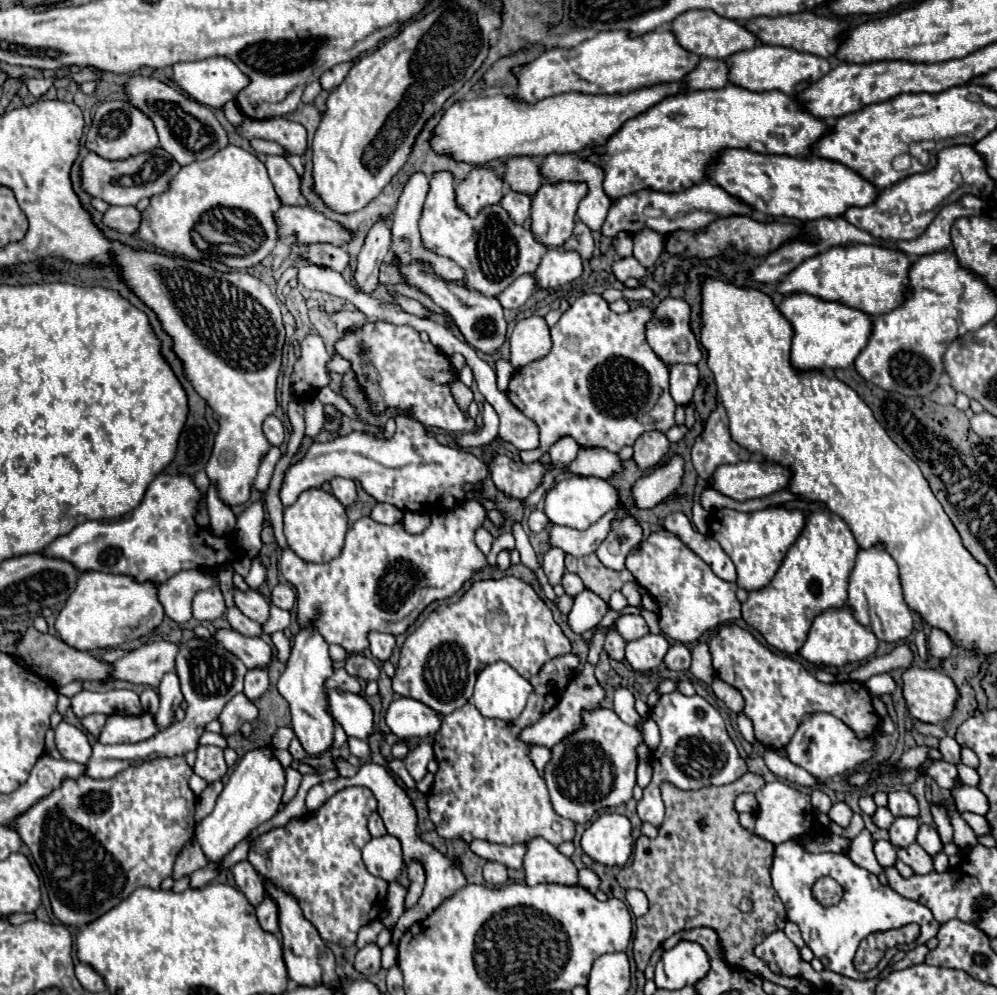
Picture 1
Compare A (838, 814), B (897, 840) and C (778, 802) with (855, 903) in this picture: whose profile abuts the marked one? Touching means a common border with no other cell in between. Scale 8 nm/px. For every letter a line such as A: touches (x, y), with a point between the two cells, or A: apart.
A: apart
B: apart
C: touches (785, 841)

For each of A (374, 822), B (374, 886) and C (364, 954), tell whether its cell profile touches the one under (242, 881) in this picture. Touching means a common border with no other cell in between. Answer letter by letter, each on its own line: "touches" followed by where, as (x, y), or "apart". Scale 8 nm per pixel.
A: apart
B: touches (256, 870)
C: apart

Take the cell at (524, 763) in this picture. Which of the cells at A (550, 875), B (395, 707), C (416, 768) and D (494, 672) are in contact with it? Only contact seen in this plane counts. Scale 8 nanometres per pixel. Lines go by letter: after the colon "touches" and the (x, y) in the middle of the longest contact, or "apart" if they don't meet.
A: touches (544, 839)
B: touches (438, 730)
C: touches (432, 748)
D: touches (486, 716)

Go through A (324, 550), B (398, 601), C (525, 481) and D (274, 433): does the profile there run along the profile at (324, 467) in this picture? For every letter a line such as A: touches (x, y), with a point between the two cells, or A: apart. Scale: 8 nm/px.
A: touches (301, 493)
B: touches (448, 509)
C: touches (487, 468)
D: apart

